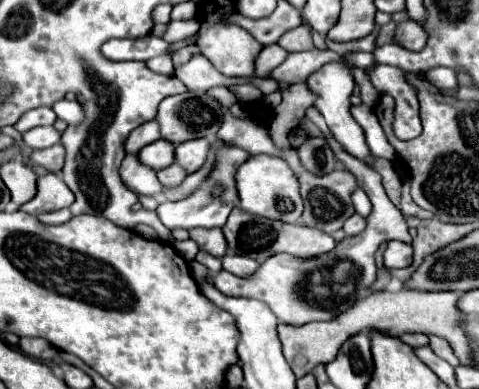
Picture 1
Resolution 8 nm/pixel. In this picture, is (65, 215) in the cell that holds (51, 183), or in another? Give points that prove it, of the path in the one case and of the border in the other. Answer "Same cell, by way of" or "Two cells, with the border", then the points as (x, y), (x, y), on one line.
Two cells, with the border (37, 216), (41, 215), (42, 213), (51, 213), (52, 211), (58, 211), (58, 209), (70, 208)

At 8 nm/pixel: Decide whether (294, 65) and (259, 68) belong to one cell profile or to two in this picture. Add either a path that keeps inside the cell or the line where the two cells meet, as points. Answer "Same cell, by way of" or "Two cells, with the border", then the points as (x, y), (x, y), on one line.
Two cells, with the border (267, 77), (278, 65), (281, 65), (286, 60), (286, 57), (289, 55), (289, 52)

